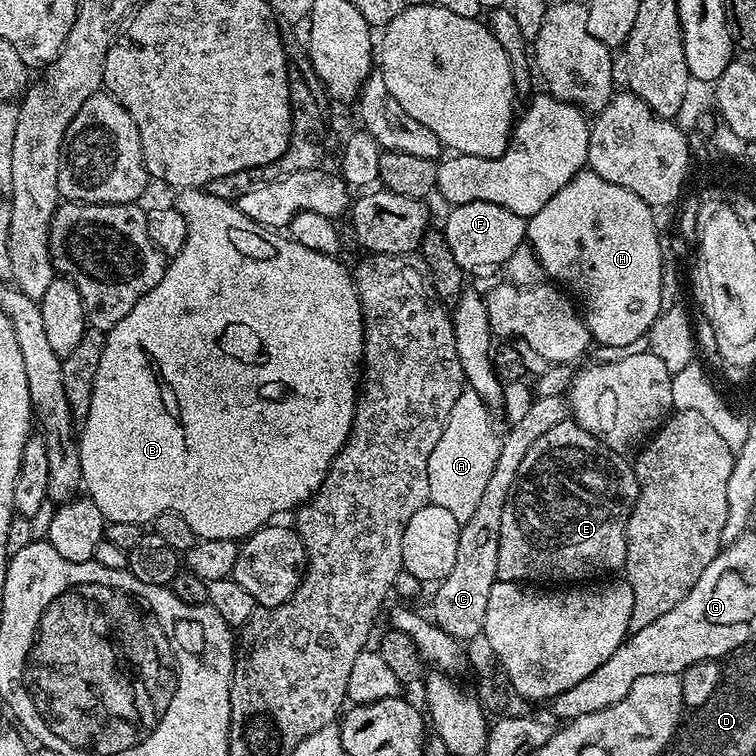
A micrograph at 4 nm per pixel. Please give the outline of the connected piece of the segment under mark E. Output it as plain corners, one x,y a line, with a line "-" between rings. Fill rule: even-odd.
571,418
558,422
546,434
542,434
526,451
518,469
518,491
514,503
502,518
497,580
584,582
589,578
603,577
608,574
603,572
611,568
623,569
626,526
632,507
640,496
636,469
628,459
627,455
610,450
610,446
603,444
597,436
590,434

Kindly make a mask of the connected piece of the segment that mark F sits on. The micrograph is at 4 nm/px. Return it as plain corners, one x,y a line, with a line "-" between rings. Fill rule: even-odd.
466,202
453,205
442,225
444,237
458,266
472,277
488,278
501,269
527,237
527,219
494,202

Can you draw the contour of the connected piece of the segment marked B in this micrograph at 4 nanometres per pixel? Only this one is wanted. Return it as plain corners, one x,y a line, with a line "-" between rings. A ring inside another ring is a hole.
182,188
175,193
175,196
174,206
180,212
185,213
188,218
186,246
182,246
179,254
171,257
171,259
167,261
164,273
162,274
162,282
158,282
158,286
154,286
154,290
142,294
142,298
138,298
138,302
134,306
134,310
130,310
130,314
126,314
126,318
122,318
122,322
118,322
113,326
104,337
102,362
98,362
98,374
94,378
94,394
90,398
90,410
86,414
84,421
82,421
82,427
78,432
80,479
82,481
83,491
86,493
88,499
96,503
98,510
102,510
105,521
109,524
113,524
114,522
134,522
141,526
148,526
151,525
158,514
162,514
163,512
177,512
178,514
182,514
182,518
186,518
186,523
189,524
190,530
194,530
194,534
201,540
226,538
227,540
240,542
243,541
244,537
251,536
252,533
265,527
269,522
275,521
277,517
279,517
276,516
279,512
289,511
288,513
291,513
293,510
299,508
301,504
307,504
308,499
322,486
322,482
328,473
328,467
332,465
333,458
337,456
342,450
342,446
348,440
348,435
354,422
356,398
360,391
360,382
362,379
362,365
364,363
364,319
362,318
362,310
360,309
360,299
356,293
353,273
350,271
350,268
347,268
347,266
340,261
340,258
327,256
326,254
318,254
318,250
306,250
306,246
294,242
291,236
281,234
279,231
270,228
263,228
261,224
256,224
250,218
246,218
242,214
242,210
236,208
235,203
211,196
204,188

